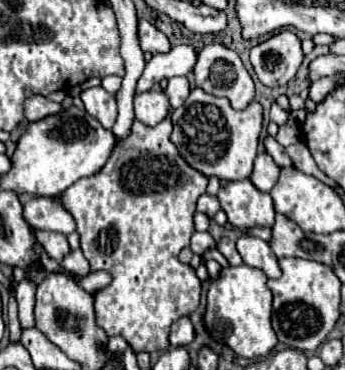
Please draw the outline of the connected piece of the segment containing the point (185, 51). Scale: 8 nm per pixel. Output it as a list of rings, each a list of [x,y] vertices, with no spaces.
[[[177,45],[169,53],[157,53],[147,61],[145,71],[137,83],[137,93],[149,91],[161,79],[171,79],[175,75],[187,75],[195,67],[197,51],[191,45]]]

